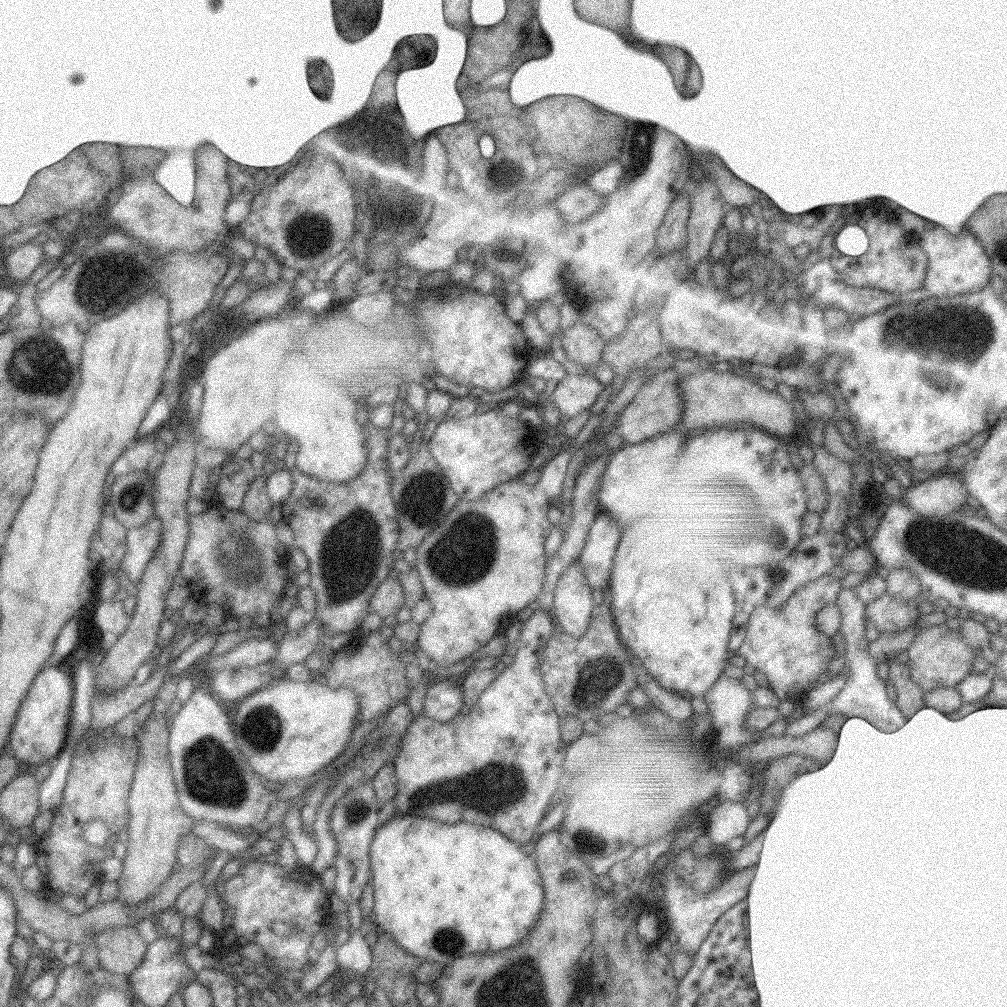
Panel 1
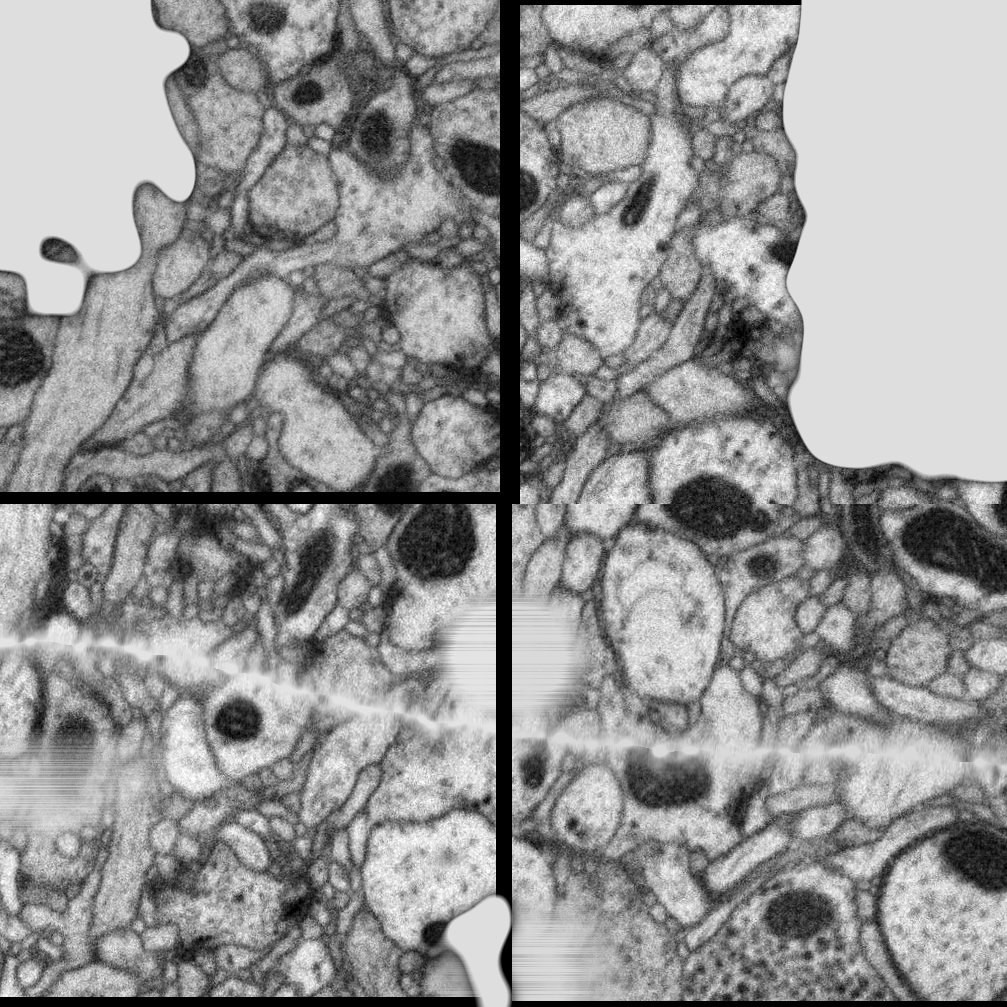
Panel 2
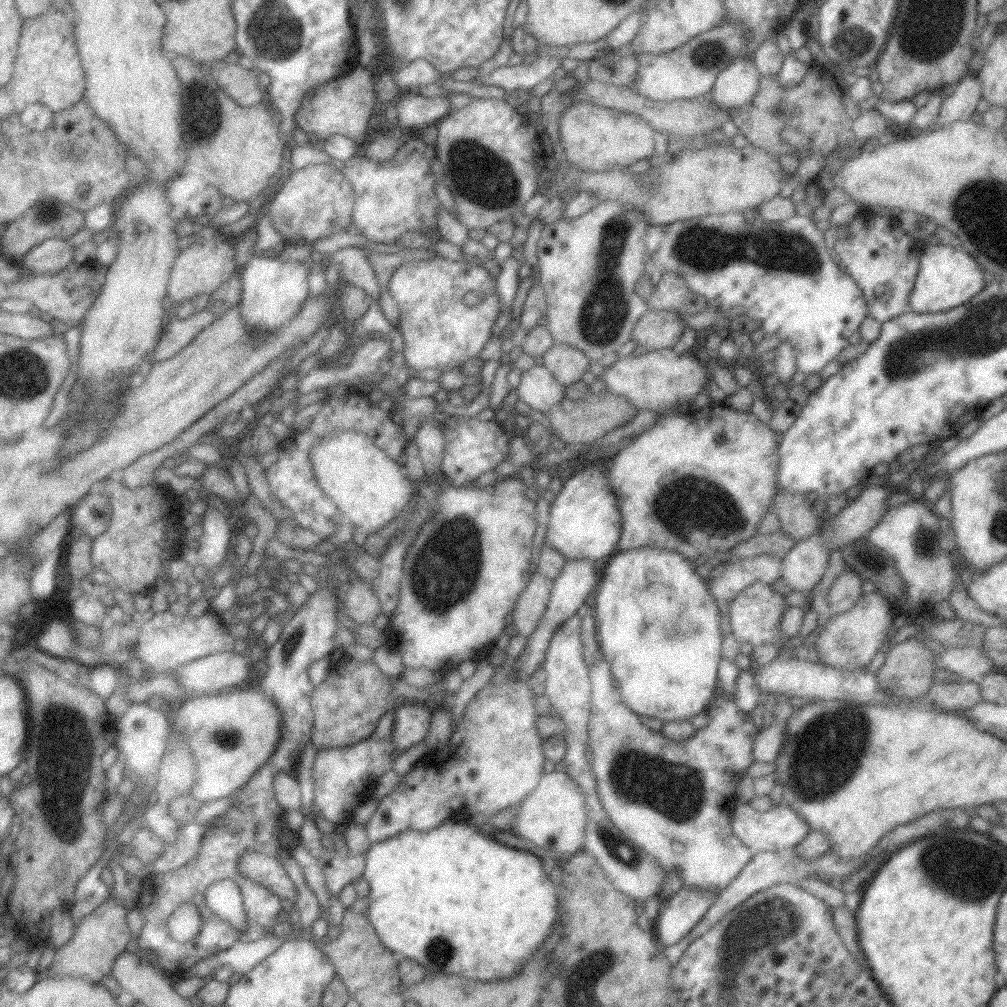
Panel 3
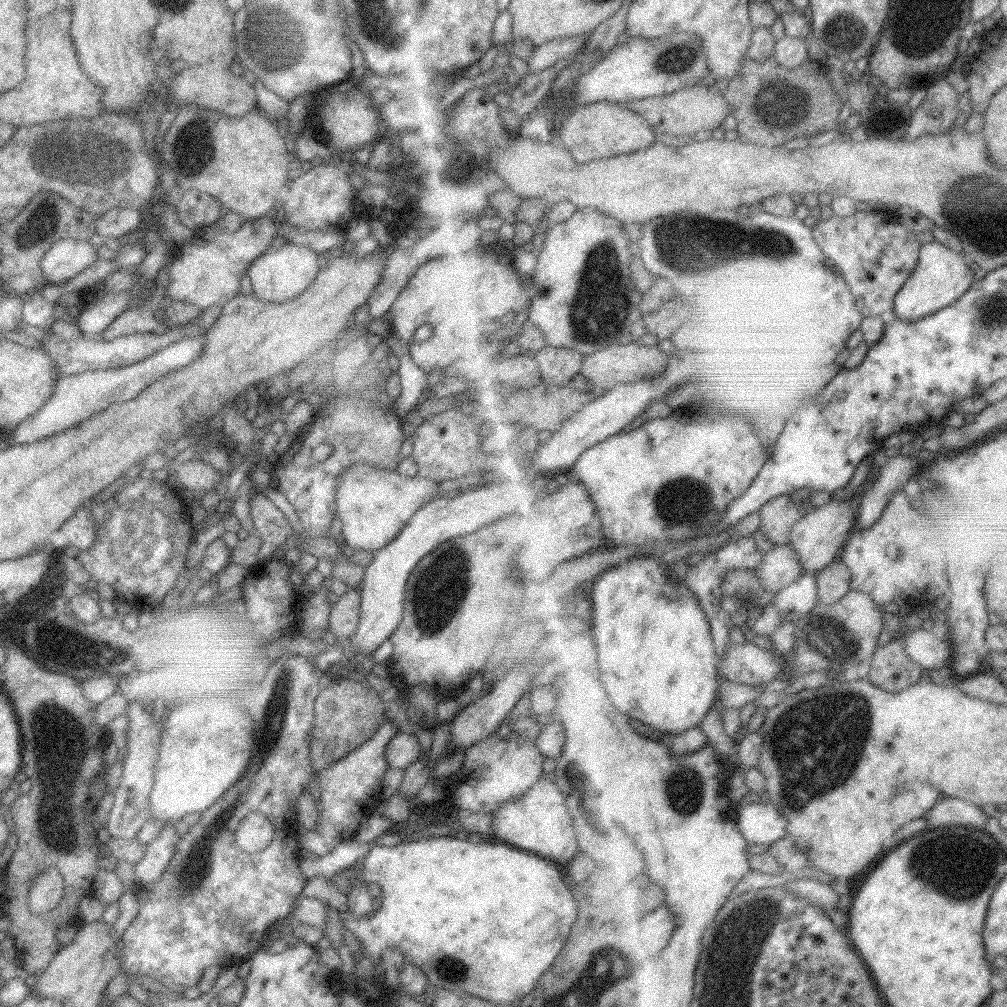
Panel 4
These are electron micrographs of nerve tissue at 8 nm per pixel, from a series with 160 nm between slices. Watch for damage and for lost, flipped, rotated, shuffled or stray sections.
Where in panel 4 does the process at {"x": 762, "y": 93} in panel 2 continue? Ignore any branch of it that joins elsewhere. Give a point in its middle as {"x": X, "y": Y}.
{"x": 703, "y": 0}

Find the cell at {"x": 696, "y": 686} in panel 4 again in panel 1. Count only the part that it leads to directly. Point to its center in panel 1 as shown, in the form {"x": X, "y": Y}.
{"x": 672, "y": 603}

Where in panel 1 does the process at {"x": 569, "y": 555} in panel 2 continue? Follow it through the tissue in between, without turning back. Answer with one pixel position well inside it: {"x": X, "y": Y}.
{"x": 598, "y": 554}

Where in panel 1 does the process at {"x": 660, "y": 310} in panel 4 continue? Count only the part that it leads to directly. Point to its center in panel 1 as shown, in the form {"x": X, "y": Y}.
{"x": 641, "y": 341}

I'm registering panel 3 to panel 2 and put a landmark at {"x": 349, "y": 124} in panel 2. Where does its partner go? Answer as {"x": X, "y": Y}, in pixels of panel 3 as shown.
{"x": 361, "y": 137}

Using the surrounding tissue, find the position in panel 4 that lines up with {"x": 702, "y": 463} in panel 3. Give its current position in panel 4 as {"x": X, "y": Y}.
{"x": 700, "y": 456}

